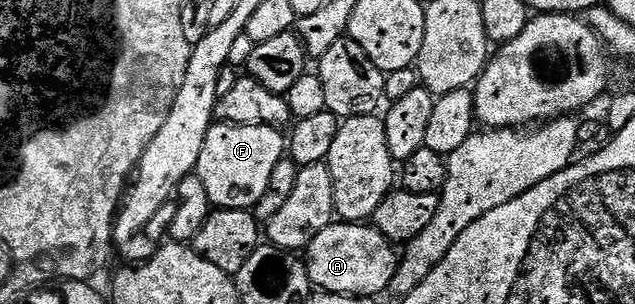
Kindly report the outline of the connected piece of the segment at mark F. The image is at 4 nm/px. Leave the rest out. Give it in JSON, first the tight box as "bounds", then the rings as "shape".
{"bounds":[196,124,288,210],"shape":[[[211,124],[196,166],[196,175],[204,183],[204,191],[208,191],[211,206],[253,210],[268,187],[272,167],[283,160],[288,149],[287,138],[278,133],[281,132],[272,125]]]}

